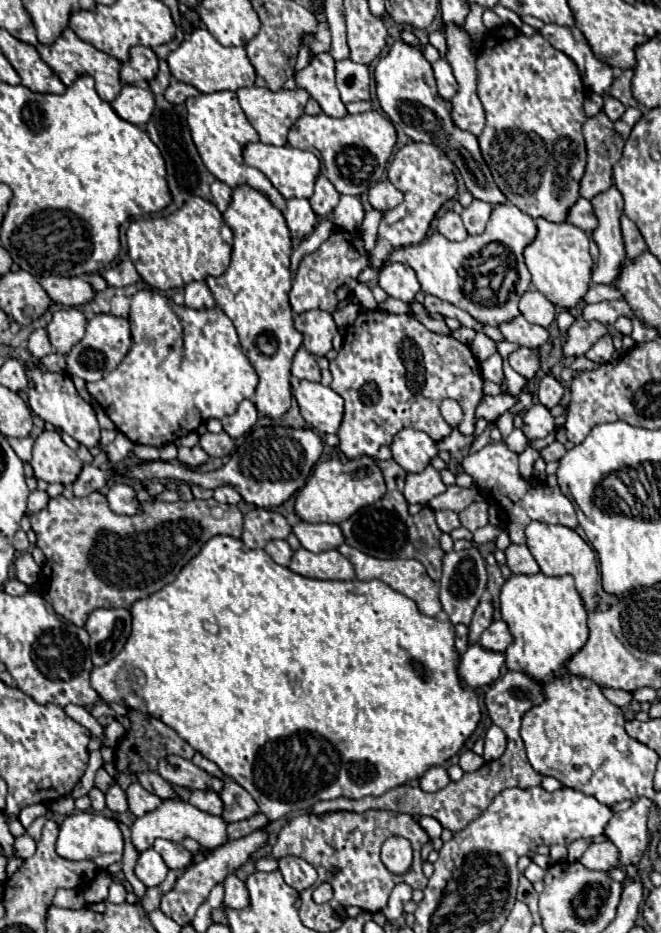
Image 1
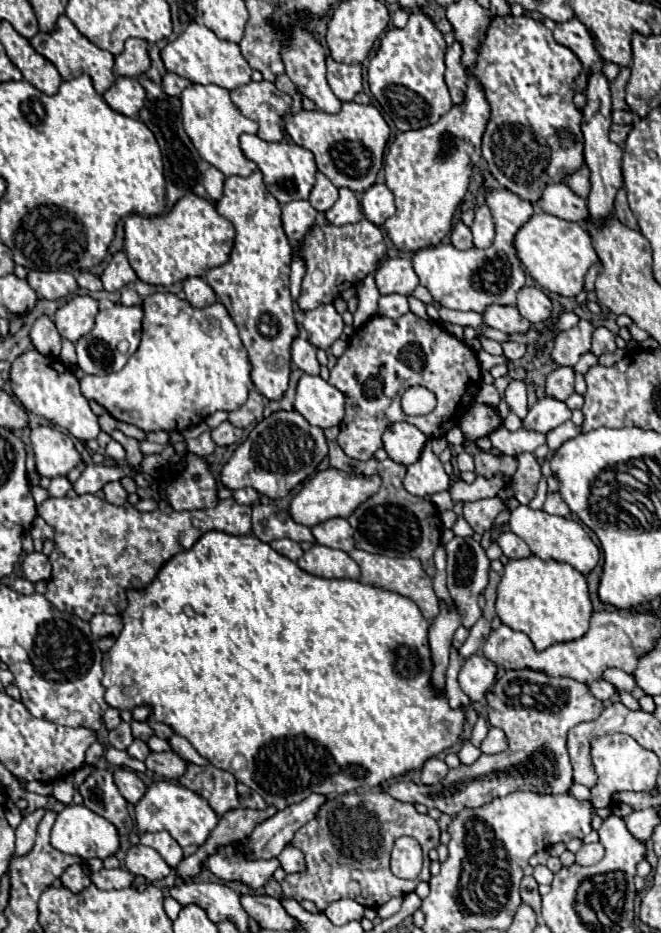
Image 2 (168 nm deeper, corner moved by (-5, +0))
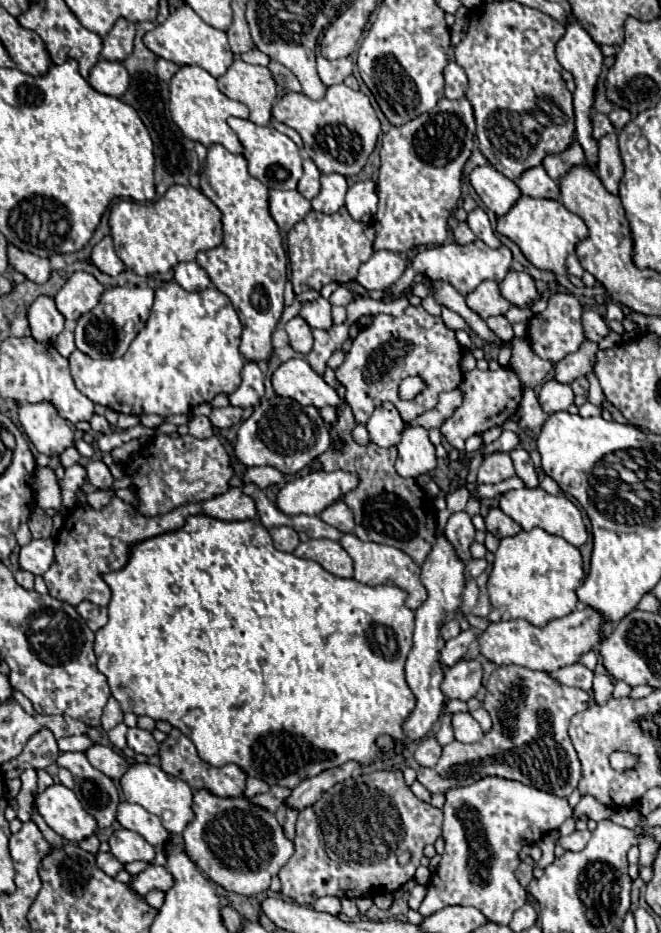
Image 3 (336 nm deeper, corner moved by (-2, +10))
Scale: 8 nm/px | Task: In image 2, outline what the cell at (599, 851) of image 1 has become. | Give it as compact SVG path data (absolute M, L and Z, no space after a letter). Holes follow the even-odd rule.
M583 844L577 852L575 852L575 862L581 866L591 866L597 864L603 858L603 846L597 844Z

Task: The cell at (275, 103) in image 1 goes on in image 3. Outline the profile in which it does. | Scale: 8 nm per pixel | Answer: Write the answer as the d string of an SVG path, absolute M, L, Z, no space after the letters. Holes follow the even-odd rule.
M236 60L228 72L218 78L218 88L228 98L250 108L250 122L258 126L270 124L272 104L276 102L276 82L268 68Z

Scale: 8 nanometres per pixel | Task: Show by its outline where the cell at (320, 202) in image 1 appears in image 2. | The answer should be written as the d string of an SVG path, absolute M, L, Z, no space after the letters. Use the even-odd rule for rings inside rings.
M317 172L315 176L315 186L311 190L311 196L309 196L309 204L319 210L319 212L325 212L333 206L333 202L337 200L337 188L329 182L329 178L321 172Z

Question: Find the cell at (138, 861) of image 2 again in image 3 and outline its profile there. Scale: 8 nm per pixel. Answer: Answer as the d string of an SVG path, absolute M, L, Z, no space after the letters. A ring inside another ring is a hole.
M118 830L112 834L112 838L108 840L110 844L110 850L112 854L128 864L128 862L134 862L134 860L144 860L144 862L152 862L156 852L154 848L142 838L138 836L136 832L130 832L130 830Z

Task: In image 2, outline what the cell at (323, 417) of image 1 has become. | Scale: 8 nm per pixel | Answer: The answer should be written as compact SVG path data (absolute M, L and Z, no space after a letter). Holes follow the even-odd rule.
M303 374L297 384L293 408L303 414L309 424L331 428L339 426L345 416L345 396L321 376Z

